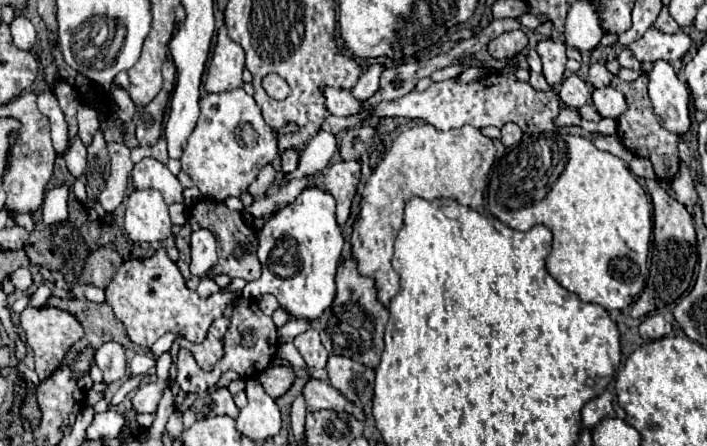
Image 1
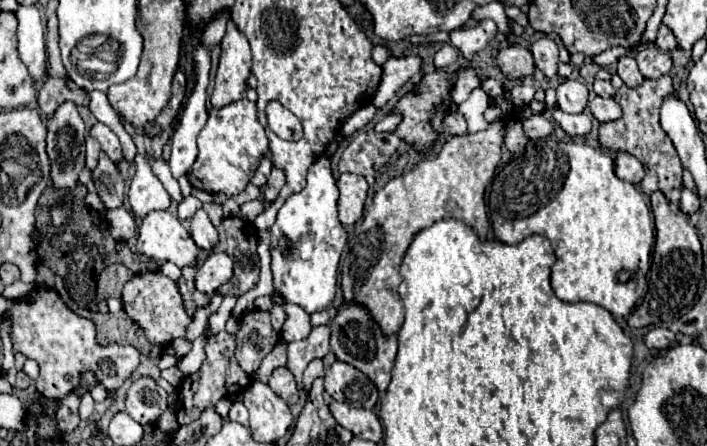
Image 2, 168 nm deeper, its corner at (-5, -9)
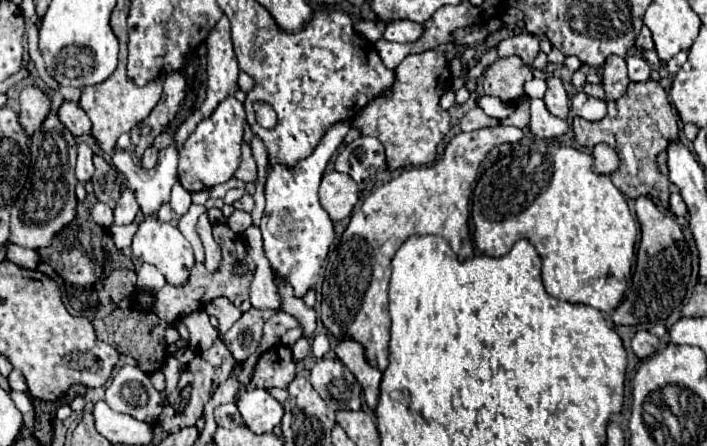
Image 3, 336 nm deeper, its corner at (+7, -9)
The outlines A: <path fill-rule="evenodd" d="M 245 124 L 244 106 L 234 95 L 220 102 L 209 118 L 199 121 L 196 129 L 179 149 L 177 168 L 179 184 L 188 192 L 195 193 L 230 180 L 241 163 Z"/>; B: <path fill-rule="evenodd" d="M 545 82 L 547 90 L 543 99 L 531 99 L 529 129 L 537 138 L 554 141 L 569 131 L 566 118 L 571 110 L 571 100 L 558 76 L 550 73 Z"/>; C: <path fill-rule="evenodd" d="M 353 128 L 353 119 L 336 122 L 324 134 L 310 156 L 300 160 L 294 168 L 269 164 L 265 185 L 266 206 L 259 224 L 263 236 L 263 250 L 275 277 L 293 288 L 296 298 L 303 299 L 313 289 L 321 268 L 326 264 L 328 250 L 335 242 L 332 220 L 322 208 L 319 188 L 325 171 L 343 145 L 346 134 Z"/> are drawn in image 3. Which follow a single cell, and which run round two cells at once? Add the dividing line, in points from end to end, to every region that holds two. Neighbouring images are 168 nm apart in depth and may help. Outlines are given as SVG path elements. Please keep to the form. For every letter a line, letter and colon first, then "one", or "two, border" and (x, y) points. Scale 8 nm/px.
A: one
B: two, border (543, 99), (545, 106), (552, 113), (565, 119)
C: one

